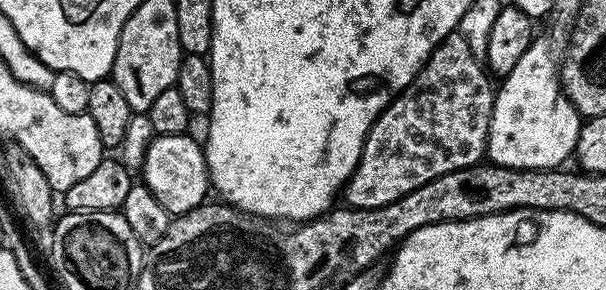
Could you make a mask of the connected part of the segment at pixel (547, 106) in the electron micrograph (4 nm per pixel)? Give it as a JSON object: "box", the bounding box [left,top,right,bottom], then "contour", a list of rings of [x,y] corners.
{"box":[487,36,582,169],"contour":[[[537,36],[514,71],[499,82],[492,104],[487,160],[507,169],[558,169],[576,151],[582,118],[560,84],[558,53],[546,38]]]}

